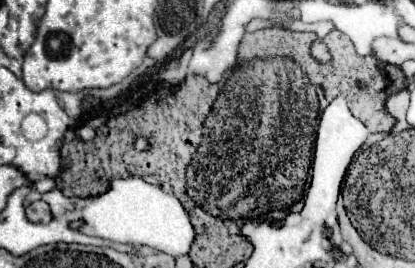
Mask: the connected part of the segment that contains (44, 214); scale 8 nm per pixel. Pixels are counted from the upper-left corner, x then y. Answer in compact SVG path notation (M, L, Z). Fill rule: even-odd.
M34 201L26 207L26 219L34 221L34 223L48 223L48 221L52 221L52 211L50 211L48 203Z

